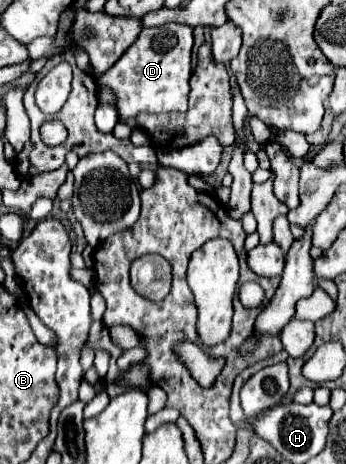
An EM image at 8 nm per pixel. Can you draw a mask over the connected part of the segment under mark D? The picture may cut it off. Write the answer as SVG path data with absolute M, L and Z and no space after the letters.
M167 23L159 27L145 27L137 37L135 45L123 53L123 57L97 79L99 85L109 87L117 99L117 113L119 121L127 123L133 121L139 113L167 113L167 111L185 111L187 109L187 93L189 93L189 79L191 79L191 49L193 49L193 29L187 25Z

